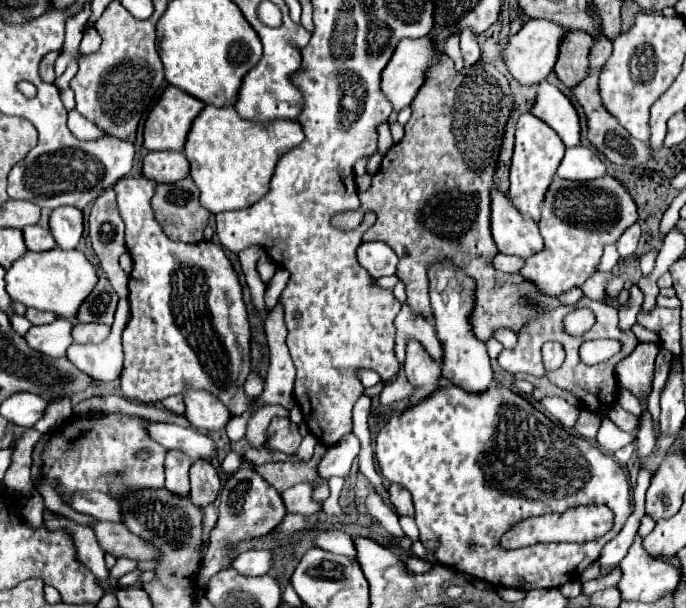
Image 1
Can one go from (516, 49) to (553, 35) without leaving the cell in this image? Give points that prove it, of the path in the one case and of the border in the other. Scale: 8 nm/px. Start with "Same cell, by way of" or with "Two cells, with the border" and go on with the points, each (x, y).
Same cell, by way of (516, 54)

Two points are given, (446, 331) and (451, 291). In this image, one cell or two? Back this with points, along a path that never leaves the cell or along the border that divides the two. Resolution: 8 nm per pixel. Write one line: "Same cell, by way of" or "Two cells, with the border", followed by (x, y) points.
Same cell, by way of (447, 328)

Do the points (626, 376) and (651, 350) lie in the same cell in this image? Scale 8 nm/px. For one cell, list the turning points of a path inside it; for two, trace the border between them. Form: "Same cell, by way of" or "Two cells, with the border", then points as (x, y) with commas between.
Same cell, by way of (634, 359)

